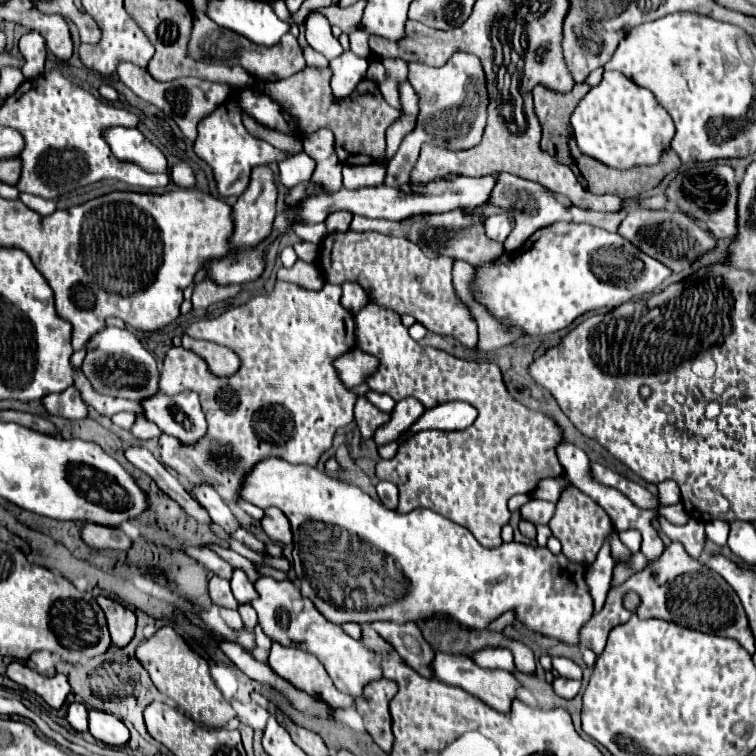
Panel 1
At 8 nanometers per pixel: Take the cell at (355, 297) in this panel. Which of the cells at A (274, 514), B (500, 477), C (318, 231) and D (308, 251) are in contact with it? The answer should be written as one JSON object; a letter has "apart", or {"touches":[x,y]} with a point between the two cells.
{"A":"apart","B":{"touches":[362,307]},"C":"apart","D":"apart"}

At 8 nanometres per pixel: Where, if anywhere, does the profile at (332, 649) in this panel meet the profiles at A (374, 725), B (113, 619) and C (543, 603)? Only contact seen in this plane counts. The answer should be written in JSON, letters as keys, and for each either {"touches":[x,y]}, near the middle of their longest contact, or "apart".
{"A":{"touches":[366,684]},"B":"apart","C":{"touches":[315,605]}}

